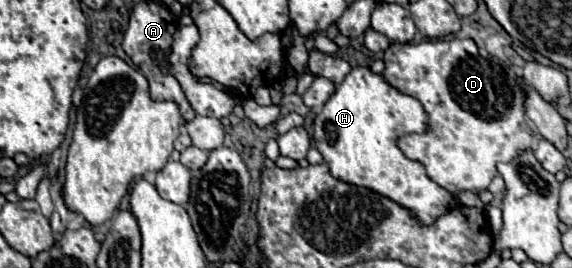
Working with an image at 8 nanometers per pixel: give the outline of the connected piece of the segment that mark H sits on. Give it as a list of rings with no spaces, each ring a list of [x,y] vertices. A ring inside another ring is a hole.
[[[358,66],[336,86],[336,92],[316,116],[314,142],[334,178],[378,192],[410,210],[418,224],[430,226],[454,208],[456,200],[426,176],[422,164],[406,160],[396,146],[396,138],[408,132],[424,132],[426,122],[426,112],[416,98],[400,94],[382,76]]]

